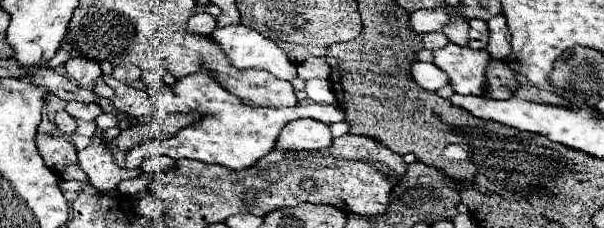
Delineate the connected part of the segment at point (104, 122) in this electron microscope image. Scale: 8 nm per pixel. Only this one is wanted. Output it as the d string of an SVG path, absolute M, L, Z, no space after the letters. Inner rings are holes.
M102 113L96 118L96 131L92 136L90 146L78 152L78 164L86 172L88 182L98 188L100 192L110 192L116 188L118 182L130 180L142 174L142 170L126 170L114 162L114 156L106 145L101 132L115 127L117 118L111 114Z

